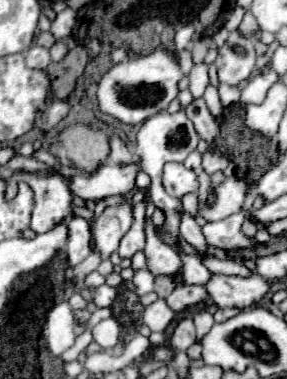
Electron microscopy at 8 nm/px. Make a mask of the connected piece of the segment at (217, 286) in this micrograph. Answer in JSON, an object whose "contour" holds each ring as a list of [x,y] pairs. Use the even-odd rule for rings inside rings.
{"contour":[[[211,274],[205,290],[219,308],[249,308],[255,302],[263,300],[269,290],[269,280],[259,274],[253,274],[249,278]]]}

